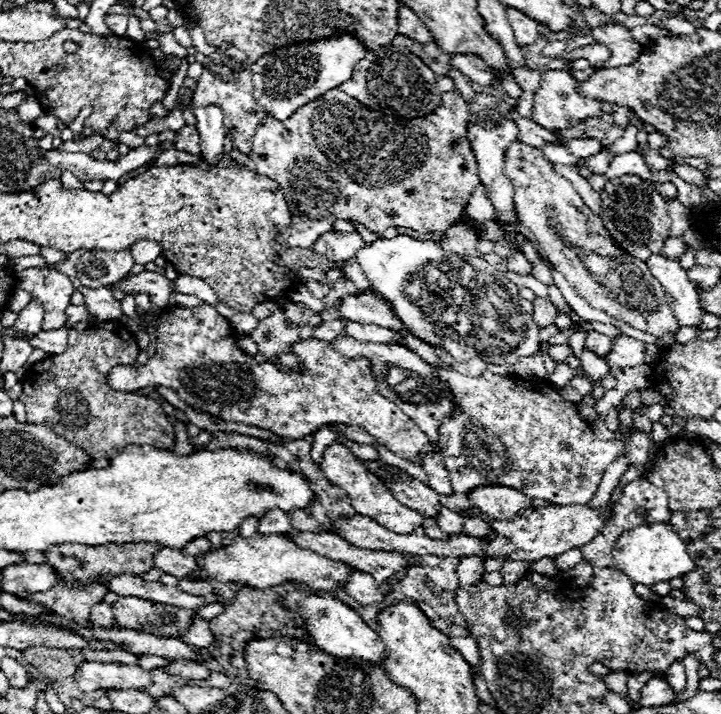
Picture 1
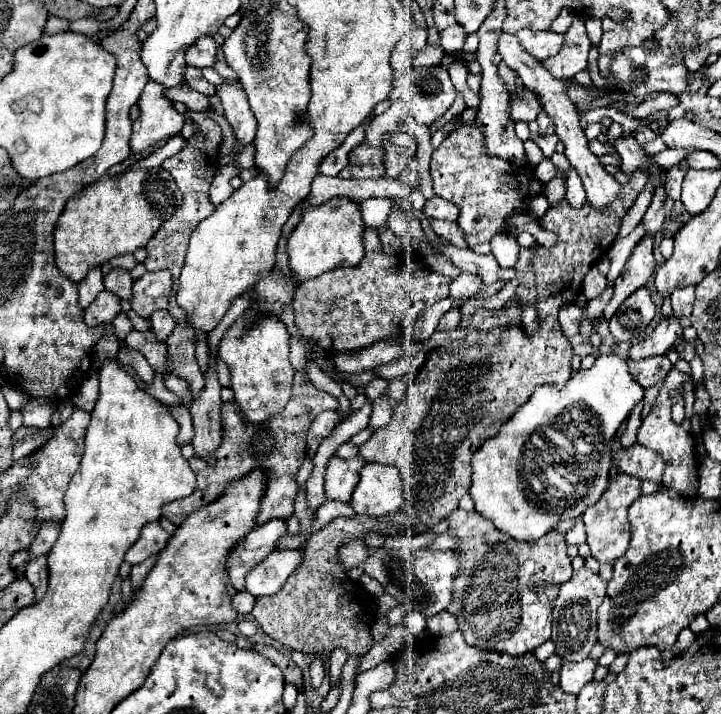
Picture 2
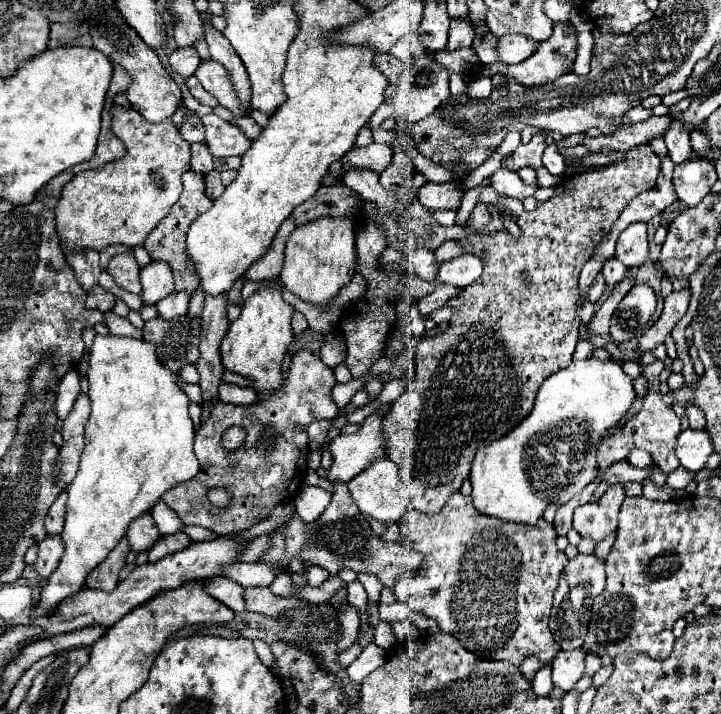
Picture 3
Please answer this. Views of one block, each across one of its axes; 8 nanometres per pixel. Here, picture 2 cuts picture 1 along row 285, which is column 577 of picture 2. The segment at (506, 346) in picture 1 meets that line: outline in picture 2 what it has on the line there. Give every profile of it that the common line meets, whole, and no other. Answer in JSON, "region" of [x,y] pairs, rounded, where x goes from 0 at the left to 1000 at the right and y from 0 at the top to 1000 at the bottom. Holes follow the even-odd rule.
{"region":[[[854,496],[829,499],[818,518],[799,518],[785,541],[746,541],[738,557],[724,569],[696,599],[693,608],[677,613],[655,639],[655,681],[652,695],[660,717],[682,728],[691,742],[716,756],[741,759],[760,742],[768,742],[777,728],[804,723],[813,709],[824,706],[840,686],[849,650],[846,627],[857,597],[874,583],[879,569],[890,563],[893,543],[871,524],[868,504]],[[766,625],[774,639],[766,641]]]}

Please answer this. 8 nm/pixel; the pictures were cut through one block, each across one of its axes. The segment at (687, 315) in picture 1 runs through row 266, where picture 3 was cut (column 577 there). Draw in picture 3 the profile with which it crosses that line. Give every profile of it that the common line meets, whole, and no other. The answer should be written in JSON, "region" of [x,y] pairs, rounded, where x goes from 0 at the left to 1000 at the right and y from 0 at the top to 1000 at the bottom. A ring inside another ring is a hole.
{"region":[[[777,910],[766,924],[766,955],[771,964],[791,969],[796,958],[810,947],[810,919],[813,913],[804,910]]]}

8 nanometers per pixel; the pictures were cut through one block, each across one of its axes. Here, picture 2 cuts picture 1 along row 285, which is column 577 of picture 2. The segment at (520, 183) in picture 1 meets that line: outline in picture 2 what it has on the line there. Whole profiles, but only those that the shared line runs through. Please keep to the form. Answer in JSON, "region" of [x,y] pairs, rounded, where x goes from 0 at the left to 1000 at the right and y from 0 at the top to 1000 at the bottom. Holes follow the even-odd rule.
{"region":[[[816,796],[799,798],[793,810],[777,821],[774,838],[768,840],[766,899],[771,902],[771,916],[779,924],[816,922],[821,905],[827,902],[827,854],[838,835],[840,835],[840,815]]]}

